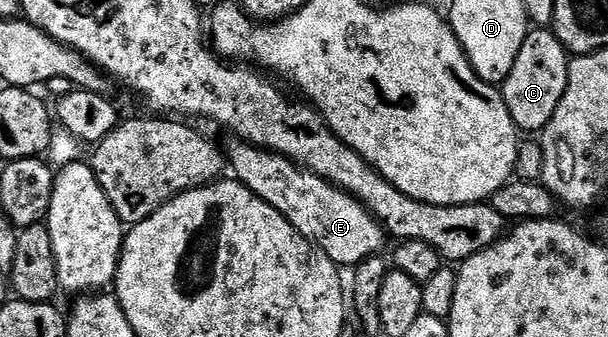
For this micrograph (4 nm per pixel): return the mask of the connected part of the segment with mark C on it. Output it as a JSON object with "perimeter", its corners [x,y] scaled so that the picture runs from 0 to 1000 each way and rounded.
{"perimeter":[[[887,77],[868,92],[857,136],[857,160],[850,160],[844,208],[837,208],[824,252],[827,300],[855,395],[891,395],[903,350],[910,350],[910,326],[916,326],[916,303],[923,303],[929,279],[936,231],[934,187],[936,160],[926,145],[905,80]]]}

